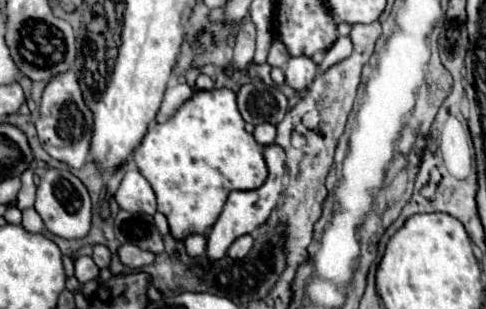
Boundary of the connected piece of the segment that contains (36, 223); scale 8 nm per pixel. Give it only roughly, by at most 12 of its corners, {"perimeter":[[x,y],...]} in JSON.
{"perimeter":[[33,208],[23,210],[21,226],[27,232],[43,232],[43,220]]}

